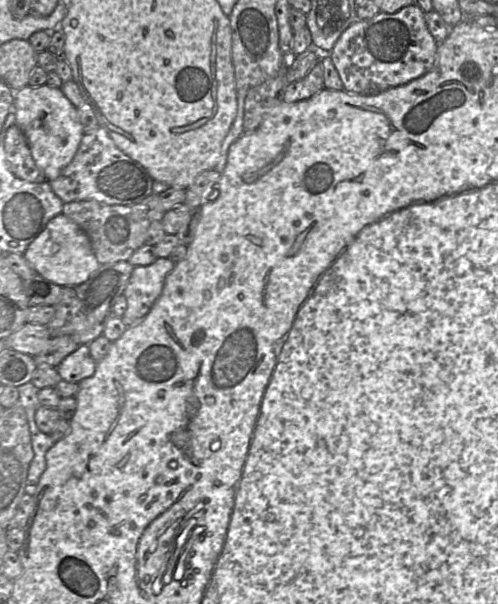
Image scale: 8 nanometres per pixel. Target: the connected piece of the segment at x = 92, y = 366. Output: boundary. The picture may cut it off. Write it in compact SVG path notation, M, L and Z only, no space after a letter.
M79 345L56 368L62 380L80 383L95 374L97 362L91 356L88 345Z

